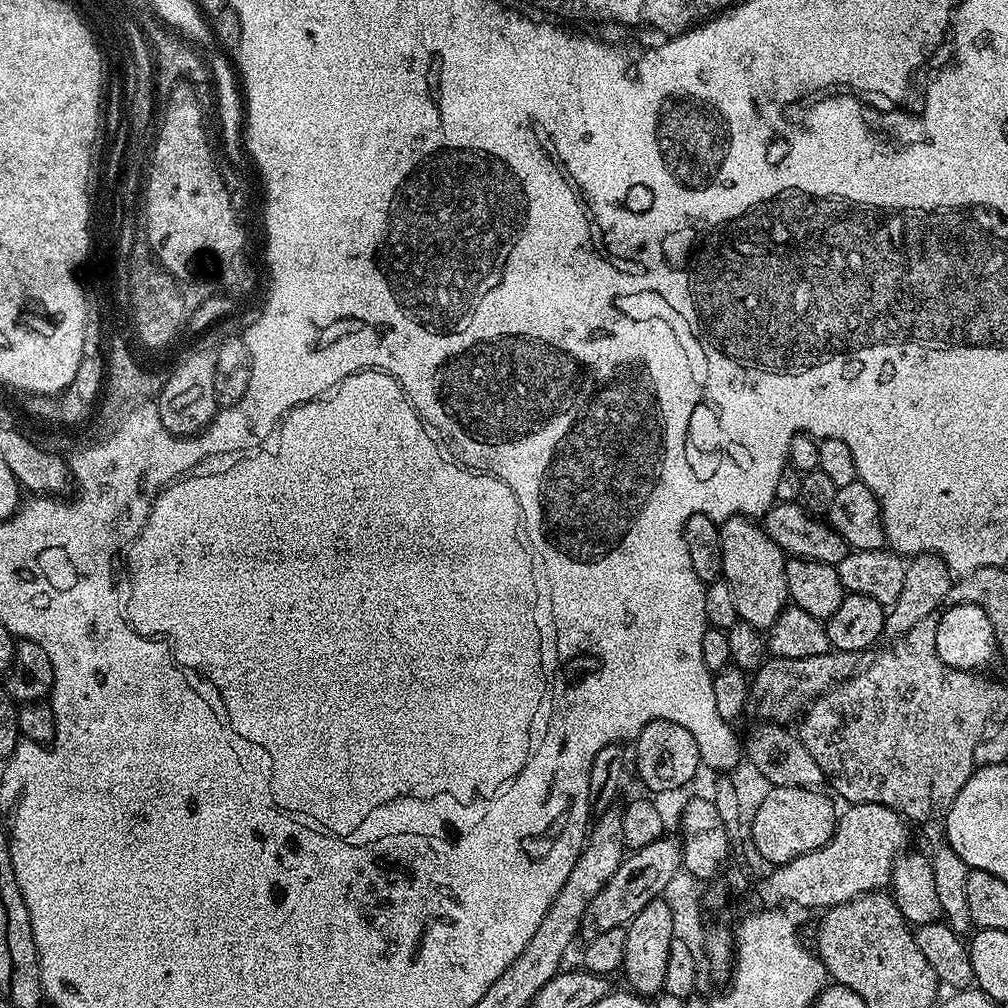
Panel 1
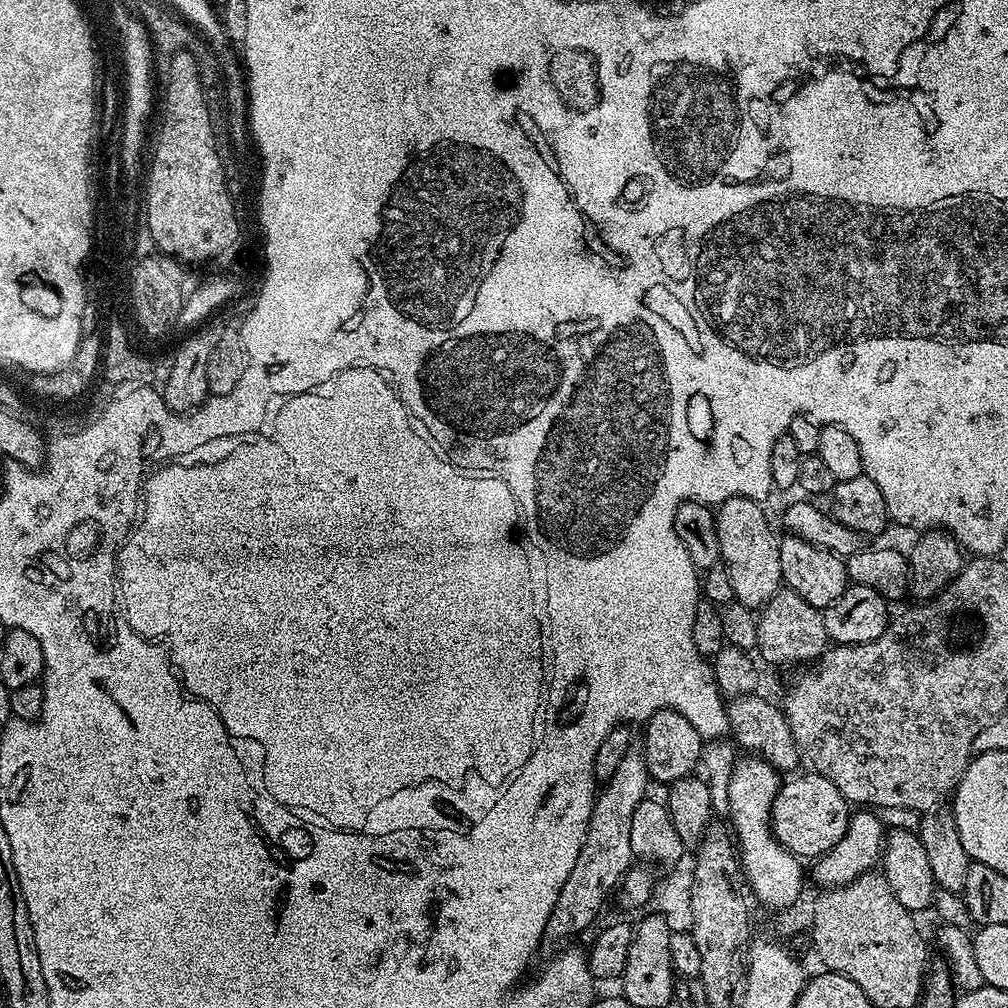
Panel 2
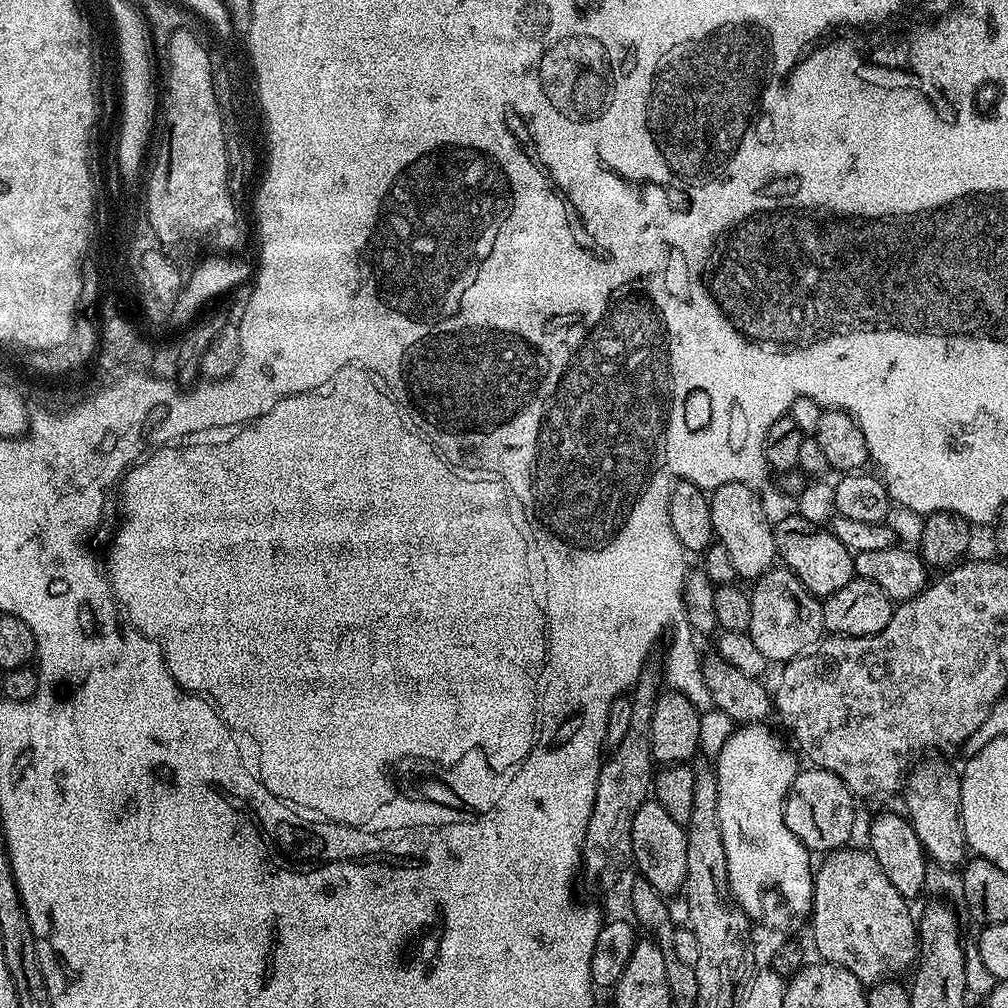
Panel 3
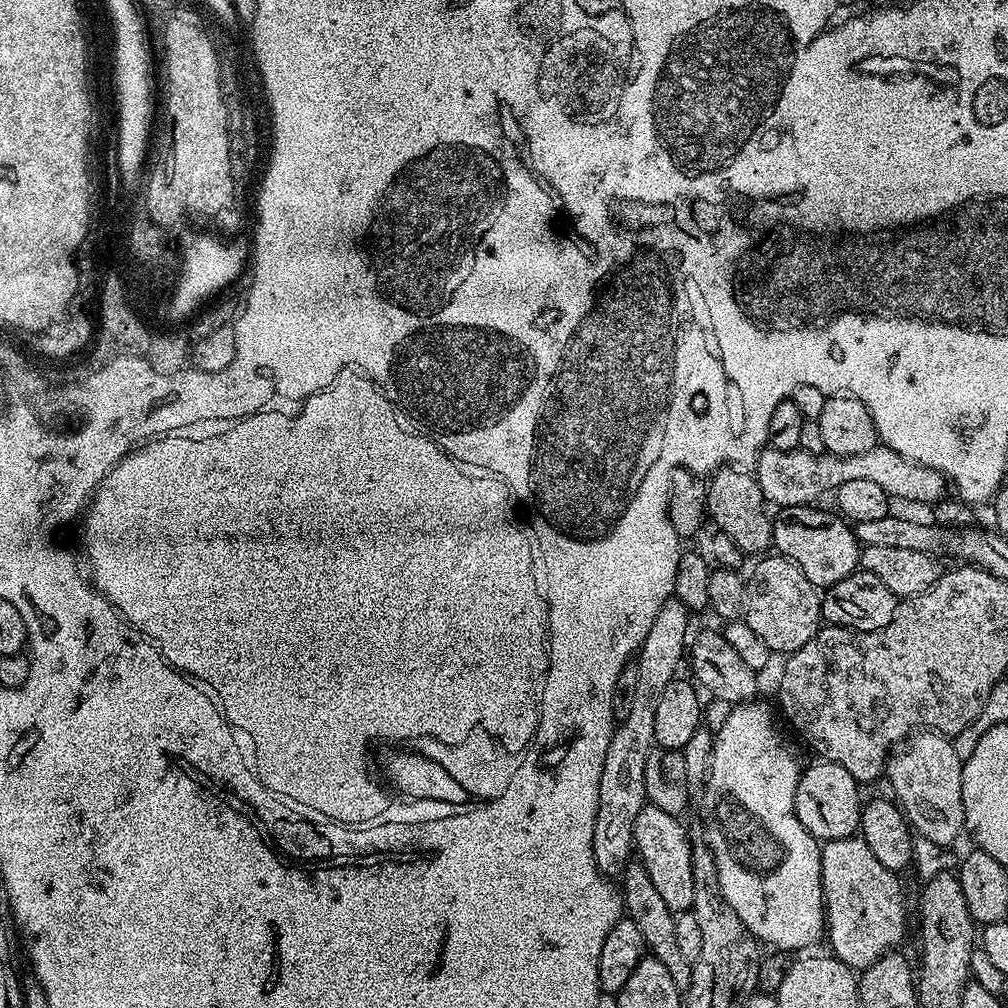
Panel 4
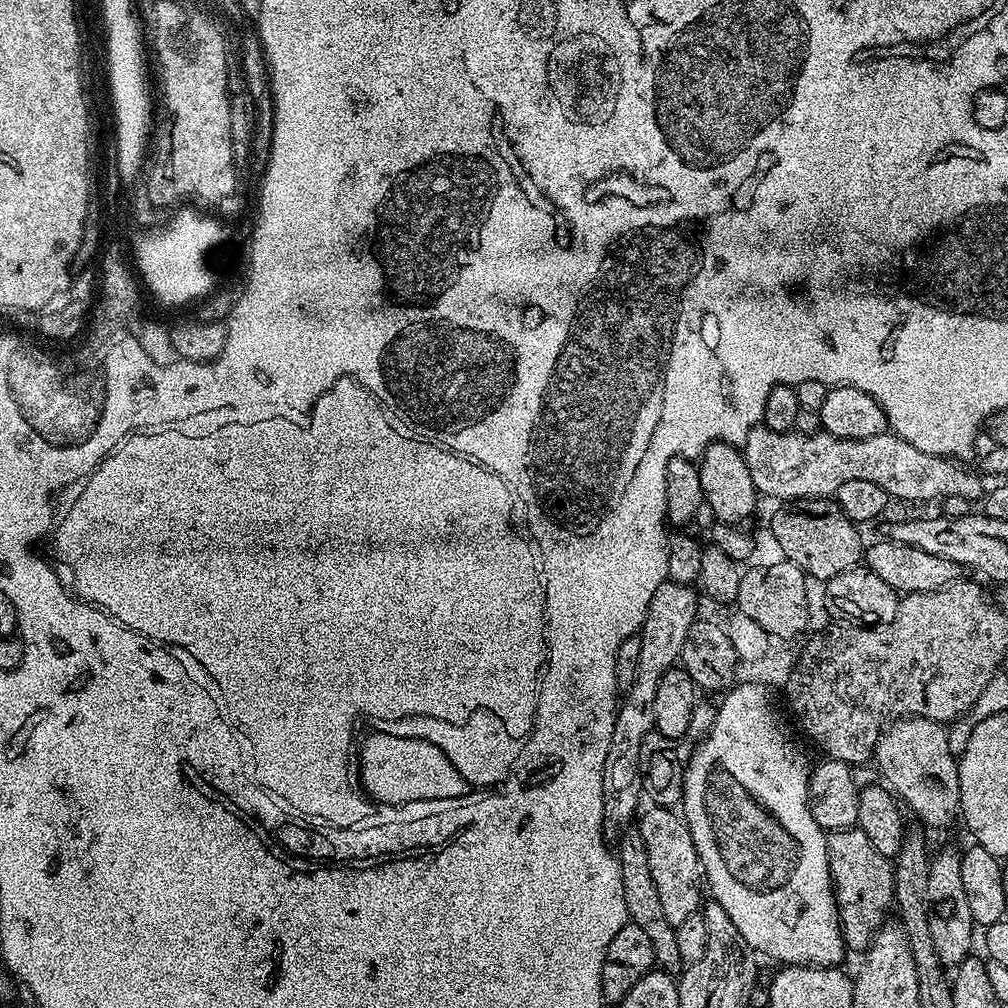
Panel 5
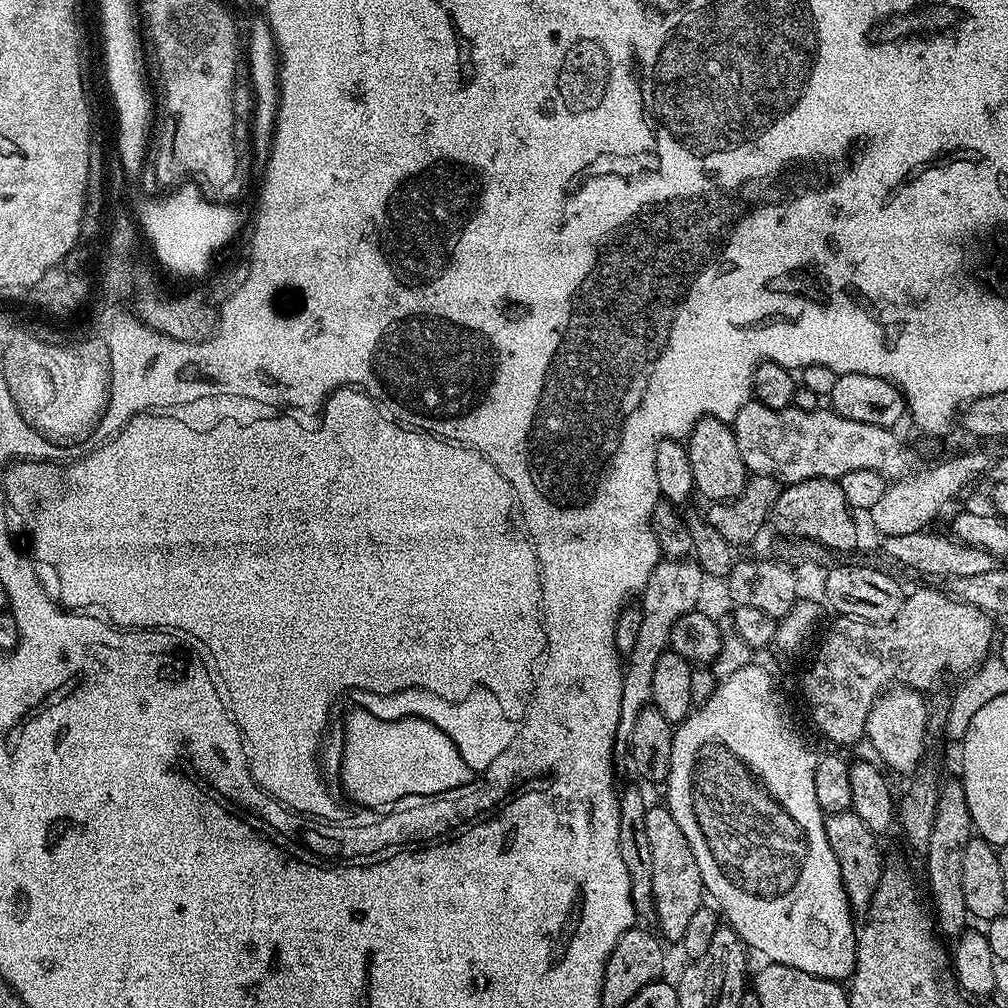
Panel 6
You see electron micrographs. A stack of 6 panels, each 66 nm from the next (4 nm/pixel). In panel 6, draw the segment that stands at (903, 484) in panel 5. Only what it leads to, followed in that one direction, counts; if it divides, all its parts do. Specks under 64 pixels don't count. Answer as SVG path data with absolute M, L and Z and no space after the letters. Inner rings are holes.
M753 398L738 410L730 427L736 435L738 454L742 454L745 469L758 476L772 476L784 486L806 482L810 478L839 481L840 476L850 474L850 470L874 470L882 474L885 480L895 482L913 475L918 468L915 454L895 436L897 433L893 429L870 426L866 422L854 422L850 418L842 418L837 412L824 406L819 406L812 412L793 406L778 410L771 409Z

